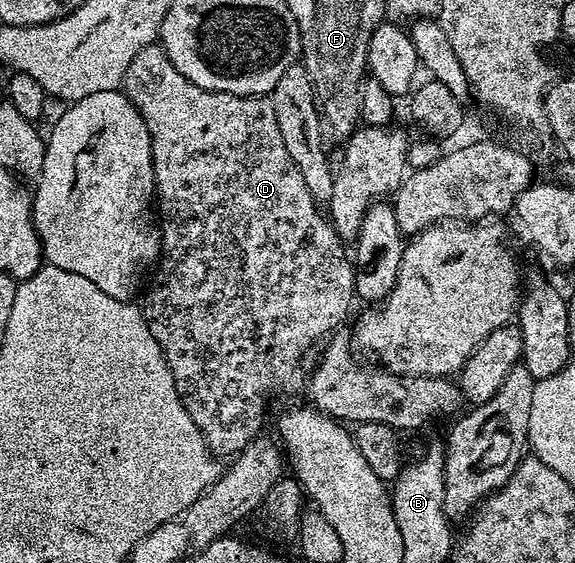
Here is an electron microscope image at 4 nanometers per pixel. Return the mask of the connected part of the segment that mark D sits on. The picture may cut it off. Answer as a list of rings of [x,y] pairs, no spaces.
[[[158,42],[145,45],[145,49],[141,49],[141,53],[137,53],[137,57],[133,57],[133,61],[129,61],[129,69],[123,74],[121,90],[126,95],[127,100],[131,102],[141,113],[141,117],[145,121],[145,125],[151,134],[151,152],[153,153],[153,165],[155,166],[155,198],[157,200],[157,215],[161,223],[161,258],[158,260],[157,266],[154,268],[155,280],[151,283],[151,288],[147,291],[147,296],[141,302],[141,310],[145,321],[149,325],[149,333],[153,333],[153,337],[161,345],[165,361],[169,365],[169,369],[173,373],[173,381],[177,385],[177,393],[183,399],[185,409],[189,413],[189,417],[193,417],[193,425],[197,425],[197,429],[203,433],[203,439],[207,443],[211,454],[216,457],[234,457],[240,451],[244,451],[254,439],[260,438],[263,427],[263,398],[266,397],[267,391],[279,391],[282,387],[295,387],[304,382],[305,371],[303,375],[303,358],[307,355],[307,350],[314,343],[322,344],[332,333],[338,332],[339,327],[343,323],[343,318],[347,315],[347,310],[351,307],[351,302],[356,302],[355,294],[355,268],[352,260],[343,252],[345,247],[344,240],[340,239],[338,233],[332,227],[330,220],[326,214],[321,212],[320,204],[309,193],[309,189],[305,189],[305,181],[301,178],[301,173],[297,169],[297,165],[293,165],[293,157],[289,157],[289,149],[285,149],[285,140],[281,138],[281,129],[277,129],[277,113],[273,113],[273,105],[270,98],[260,97],[258,95],[234,95],[233,93],[225,93],[224,91],[210,91],[209,89],[201,89],[197,85],[193,85],[193,81],[189,81],[189,77],[181,77],[181,73],[177,73],[177,69],[169,61],[169,57],[165,53],[165,49]]]

